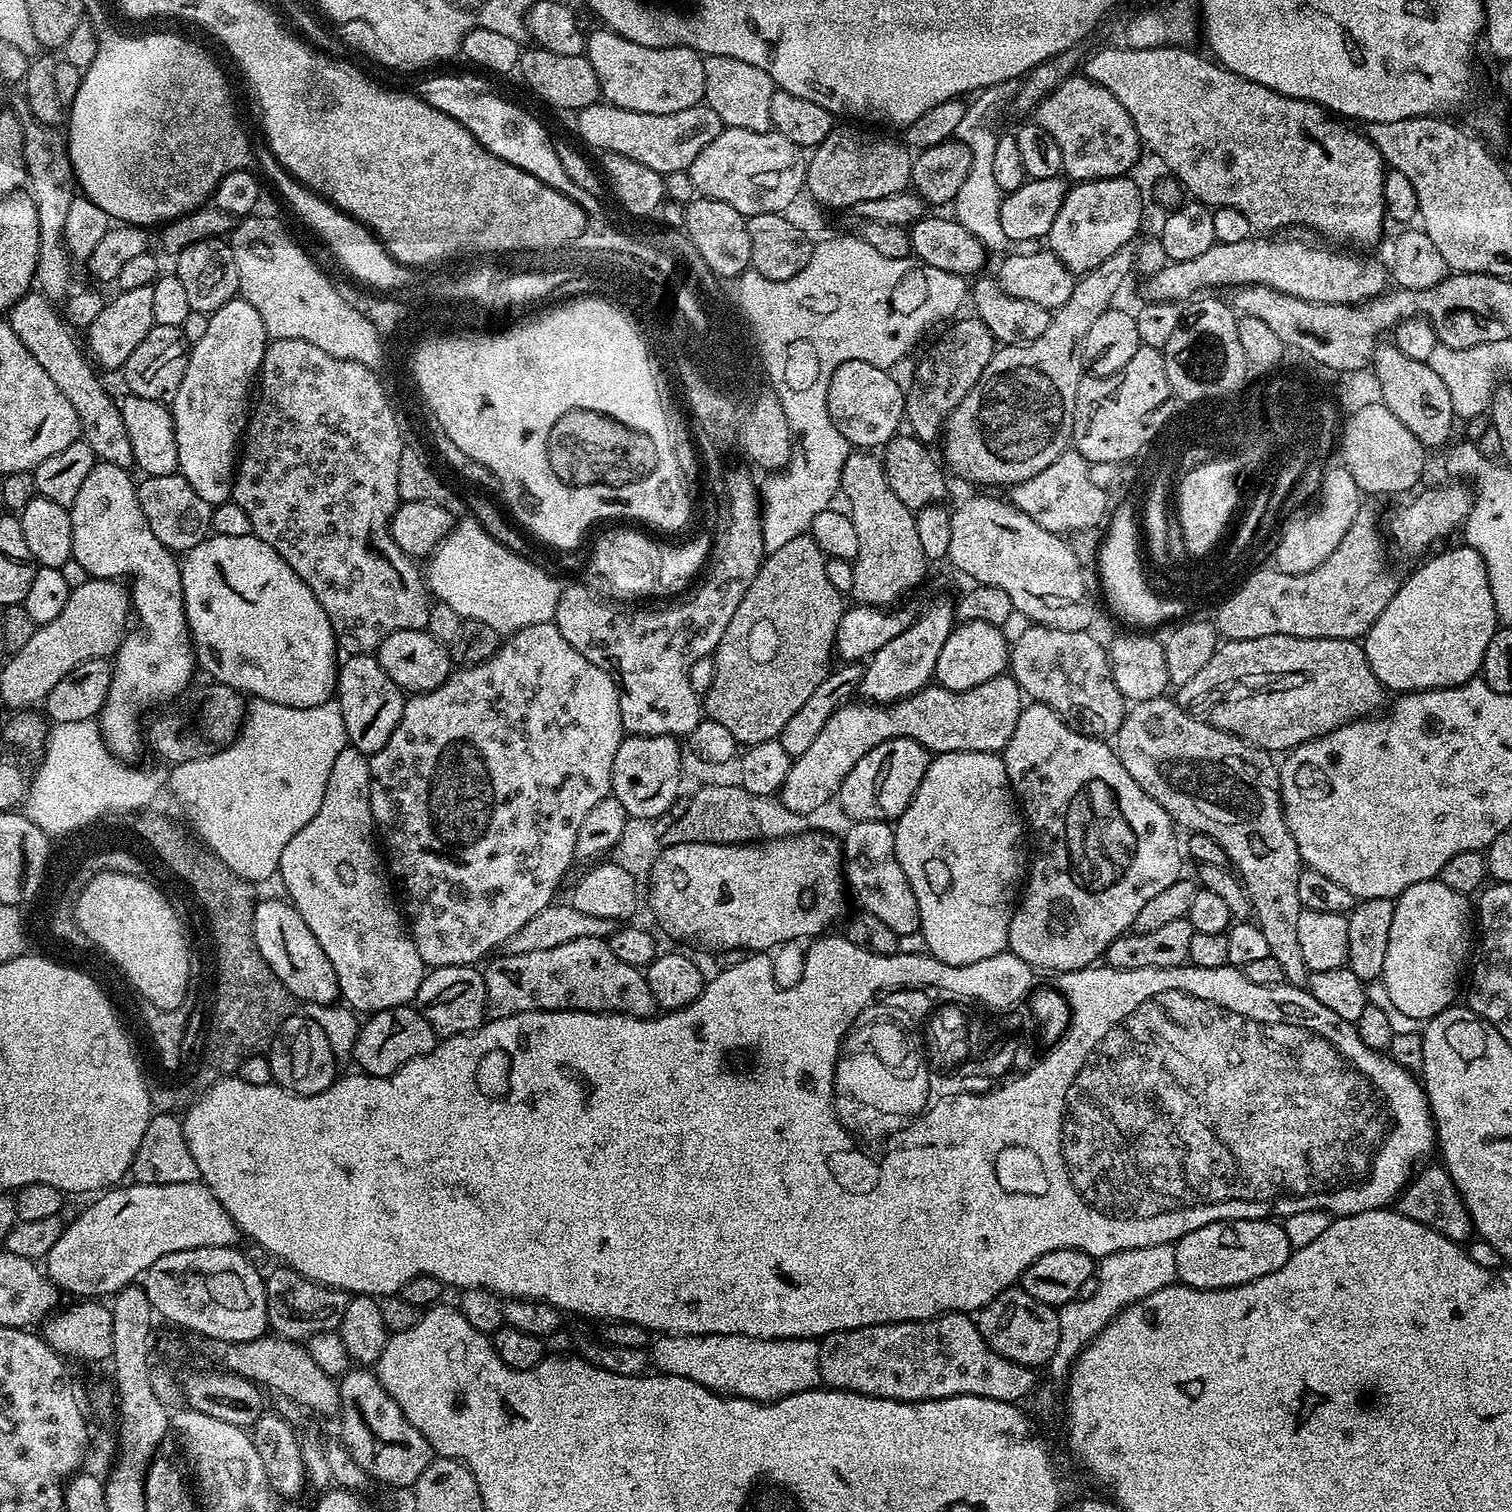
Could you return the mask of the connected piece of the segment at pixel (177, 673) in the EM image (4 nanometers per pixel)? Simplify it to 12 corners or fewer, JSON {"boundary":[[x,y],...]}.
{"boundary":[[97,462],[70,509],[72,559],[129,576],[140,629],[98,717],[125,762],[140,715],[194,680],[181,561],[127,468]]}

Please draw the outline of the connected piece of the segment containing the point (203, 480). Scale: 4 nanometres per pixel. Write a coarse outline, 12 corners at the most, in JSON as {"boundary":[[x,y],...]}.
{"boundary":[[250,302],[209,315],[170,402],[179,475],[232,495],[270,337]]}

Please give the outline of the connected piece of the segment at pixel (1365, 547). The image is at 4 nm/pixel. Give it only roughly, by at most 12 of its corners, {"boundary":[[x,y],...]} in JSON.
{"boundary":[[1368,506],[1306,574],[1252,572],[1220,604],[1224,640],[1359,641],[1398,576]]}

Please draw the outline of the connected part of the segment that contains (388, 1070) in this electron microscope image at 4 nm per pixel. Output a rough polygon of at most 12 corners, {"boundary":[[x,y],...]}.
{"boundary":[[415,1007],[361,1023],[351,1059],[389,1076],[430,1054],[436,1031]]}

